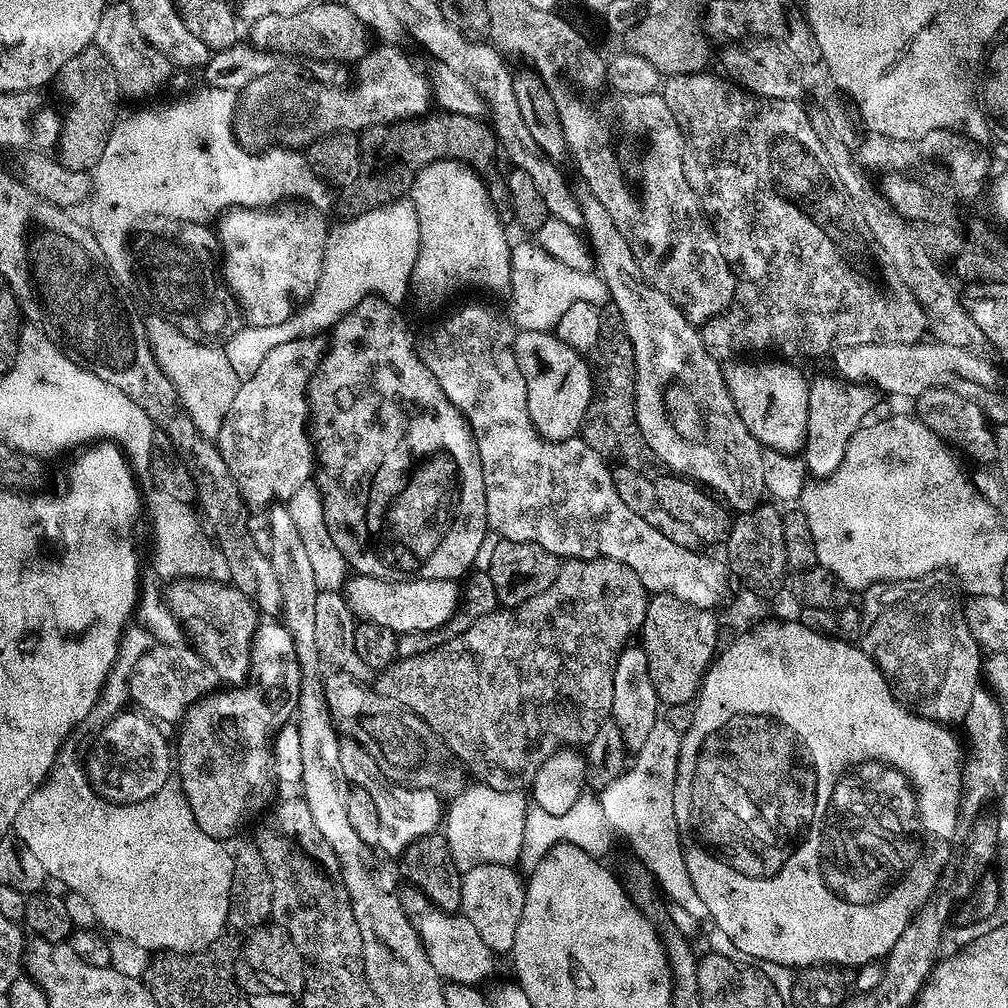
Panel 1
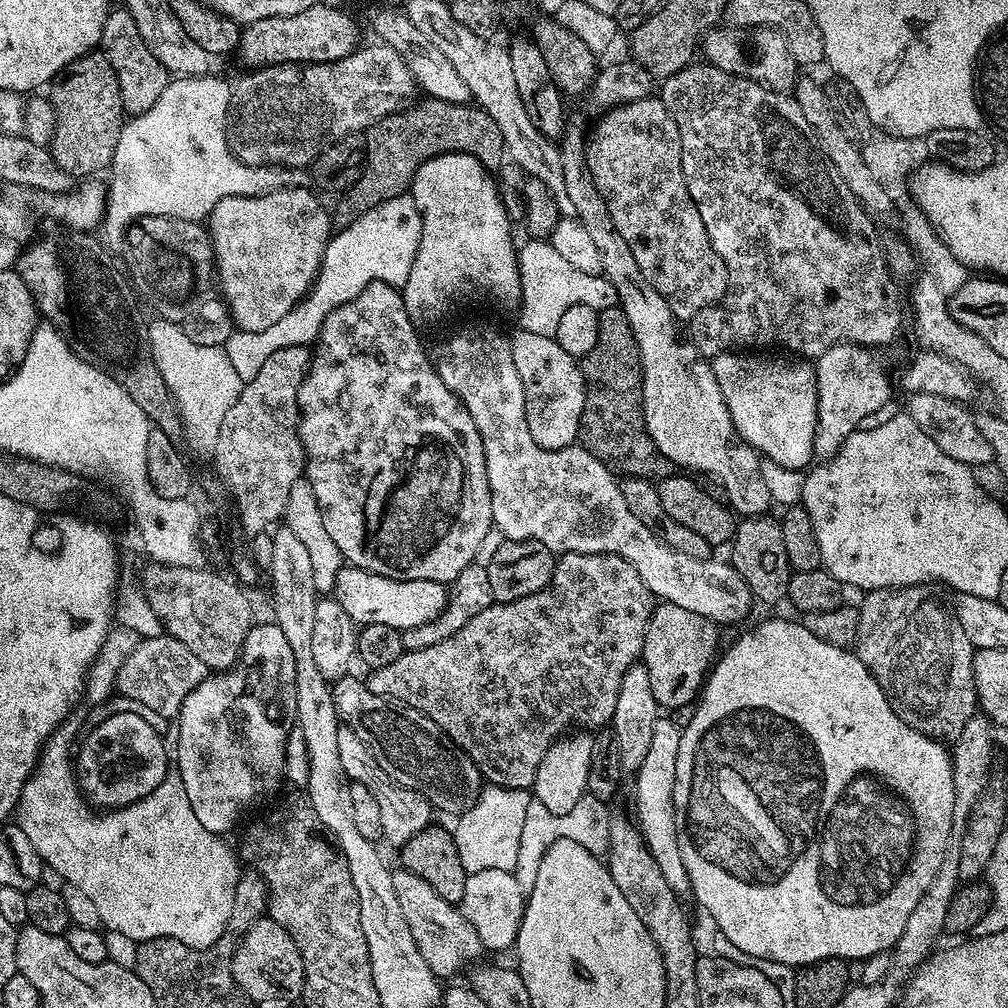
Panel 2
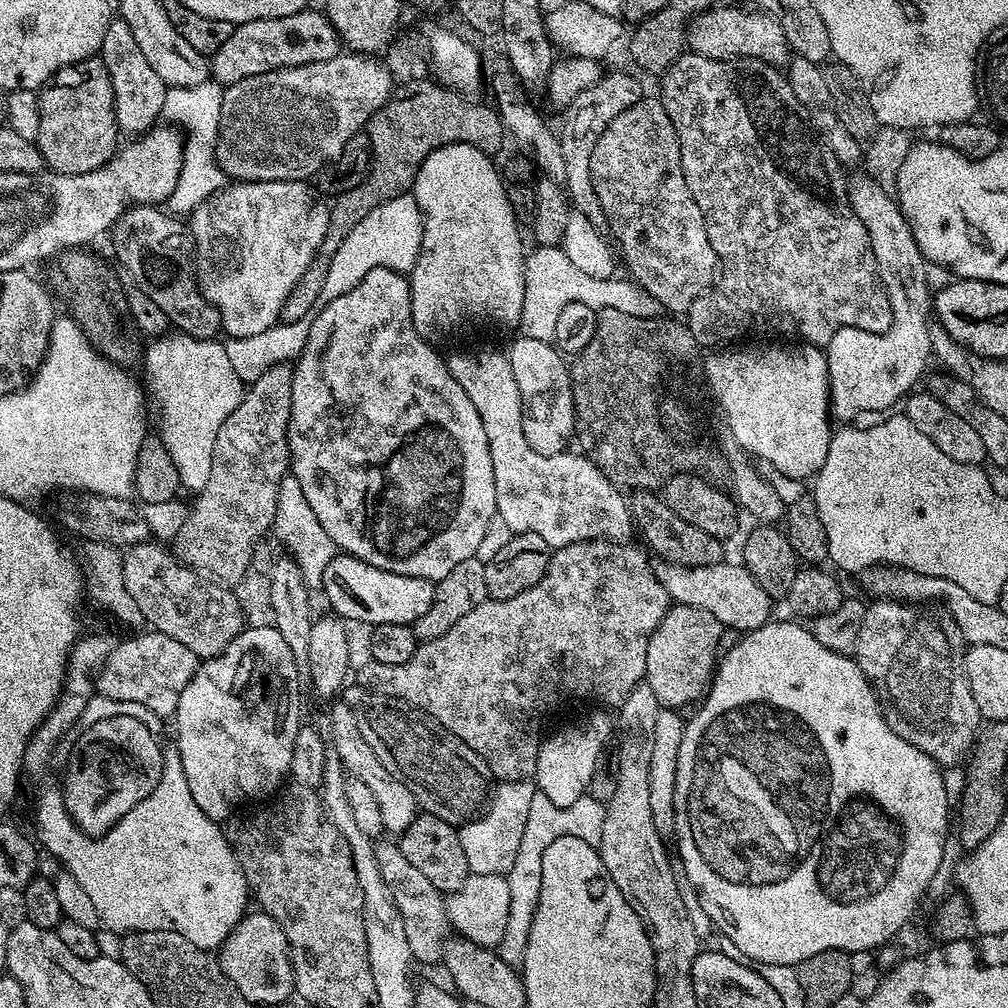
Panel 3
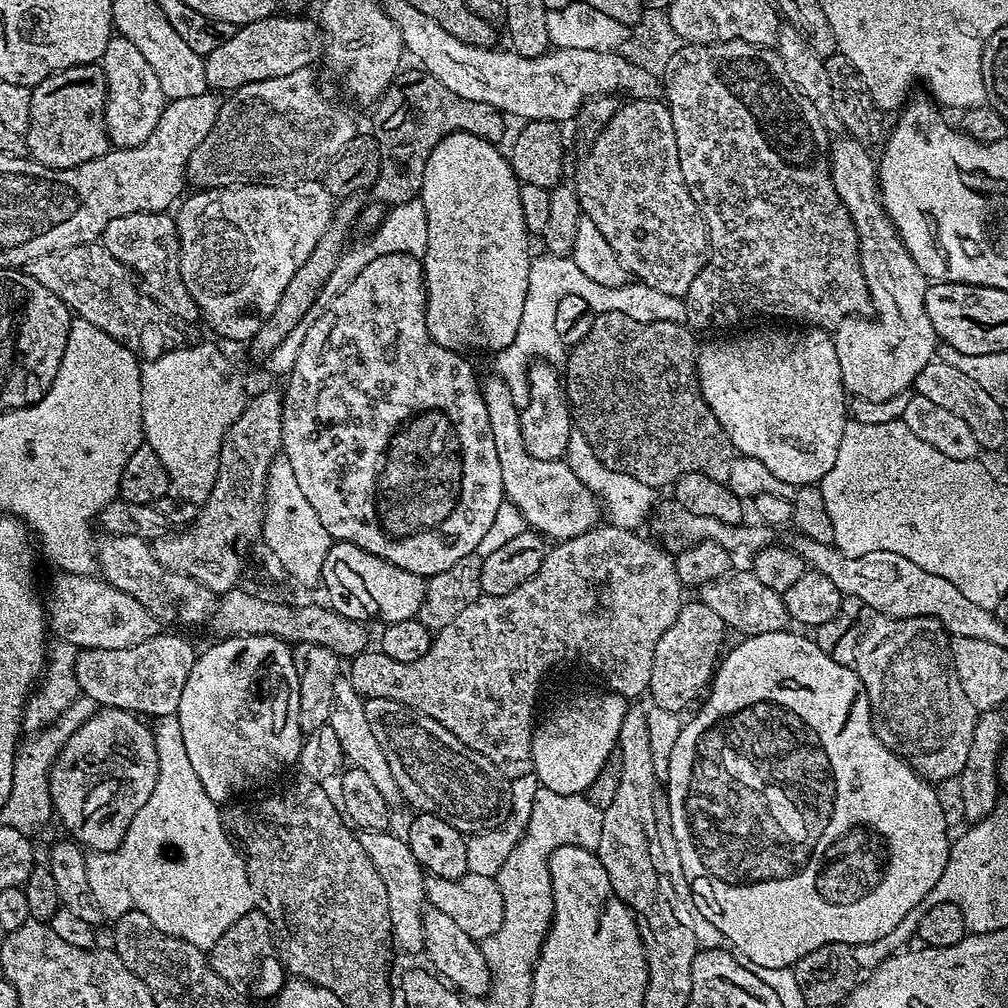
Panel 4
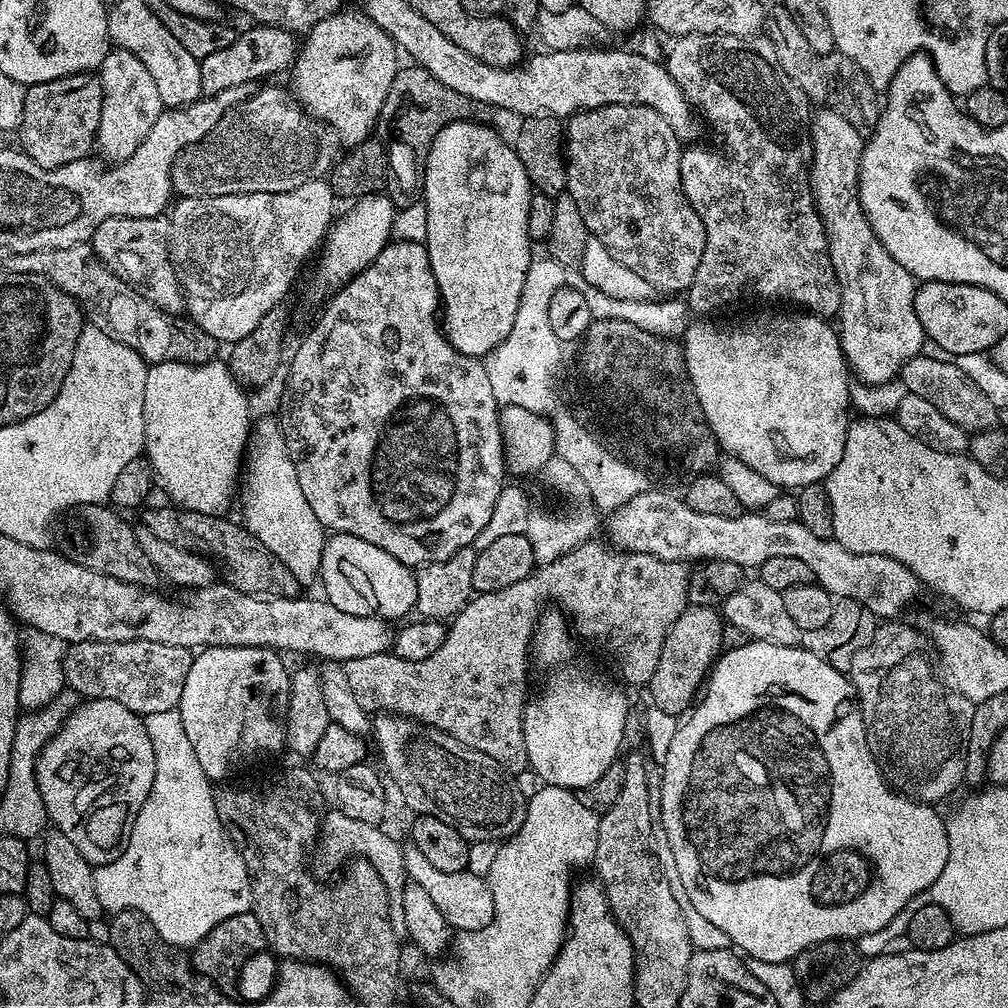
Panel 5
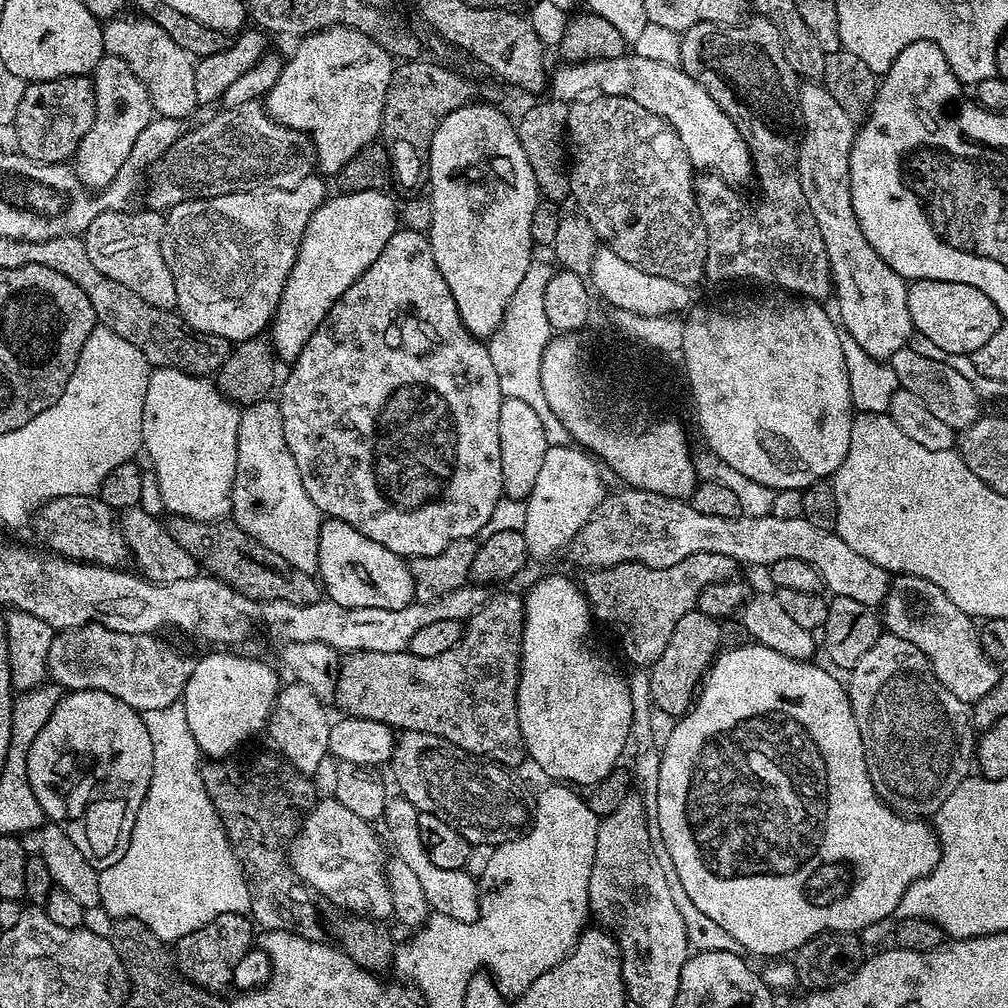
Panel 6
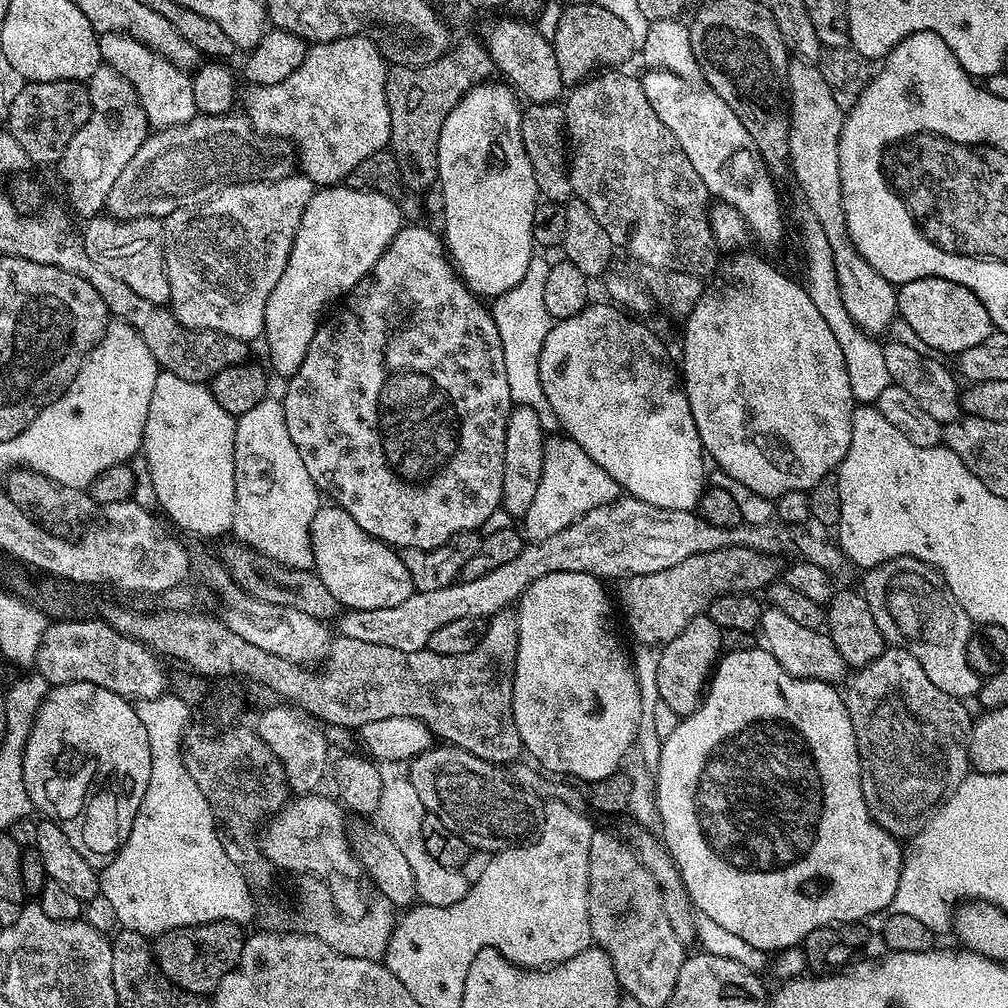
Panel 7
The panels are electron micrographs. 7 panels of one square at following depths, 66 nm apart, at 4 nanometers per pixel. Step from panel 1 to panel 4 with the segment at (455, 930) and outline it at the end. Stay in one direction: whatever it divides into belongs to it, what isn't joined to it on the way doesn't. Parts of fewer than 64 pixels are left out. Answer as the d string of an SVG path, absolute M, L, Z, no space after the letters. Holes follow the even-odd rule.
M388 830L367 833L366 847L370 854L370 862L374 862L388 891L388 913L392 919L392 936L395 943L397 940L400 944L408 944L410 951L420 954L424 950L425 873L414 854L410 854L407 839L403 835L391 836L390 833Z

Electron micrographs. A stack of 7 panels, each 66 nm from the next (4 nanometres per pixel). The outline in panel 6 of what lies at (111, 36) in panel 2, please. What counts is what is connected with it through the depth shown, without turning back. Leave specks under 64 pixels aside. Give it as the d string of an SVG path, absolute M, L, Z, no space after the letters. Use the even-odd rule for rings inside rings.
M105 54L90 75L96 95L96 113L90 130L86 130L86 138L82 138L78 146L74 167L76 177L85 188L99 190L116 177L118 170L122 170L122 162L130 158L130 150L134 150L134 142L138 142L138 134L142 134L154 118L154 109L146 86L142 86L138 74L134 74L122 58Z

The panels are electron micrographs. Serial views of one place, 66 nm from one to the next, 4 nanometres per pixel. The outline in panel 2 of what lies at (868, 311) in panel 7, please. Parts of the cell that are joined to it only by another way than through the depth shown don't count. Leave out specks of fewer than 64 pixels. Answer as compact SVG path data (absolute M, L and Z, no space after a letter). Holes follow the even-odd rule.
M845 342L830 346L830 350L826 350L815 361L820 402L816 407L816 433L812 451L821 461L831 460L842 442L846 442L849 434L856 431L862 418L874 411L882 411L892 400L892 384L883 366L868 352L871 351L867 347Z

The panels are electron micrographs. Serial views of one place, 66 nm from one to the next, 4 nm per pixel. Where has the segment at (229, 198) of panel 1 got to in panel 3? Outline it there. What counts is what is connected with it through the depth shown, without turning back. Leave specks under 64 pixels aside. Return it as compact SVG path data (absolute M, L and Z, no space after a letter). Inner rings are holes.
M215 82L189 88L168 88L164 93L163 119L179 126L186 133L184 161L178 186L172 197L166 201L167 207L173 213L190 214L202 201L209 200L215 192L225 187L226 177L216 160L216 137L220 134L220 111L223 101L224 88Z

